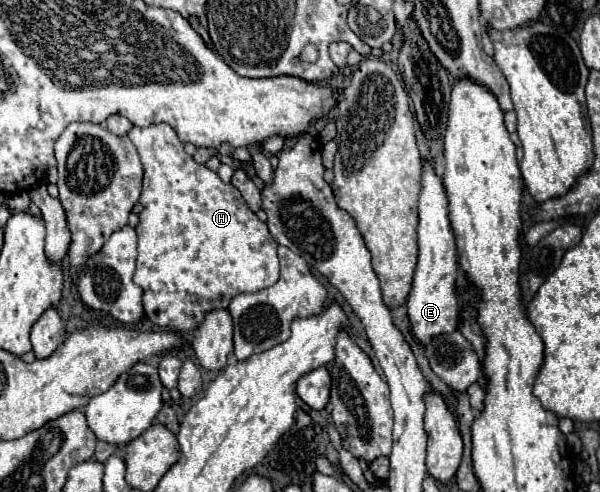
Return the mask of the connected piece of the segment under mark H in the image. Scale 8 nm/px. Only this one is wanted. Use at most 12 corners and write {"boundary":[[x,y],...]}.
{"boundary":[[168,124],[144,166],[134,282],[156,326],[278,280],[278,244]]}

